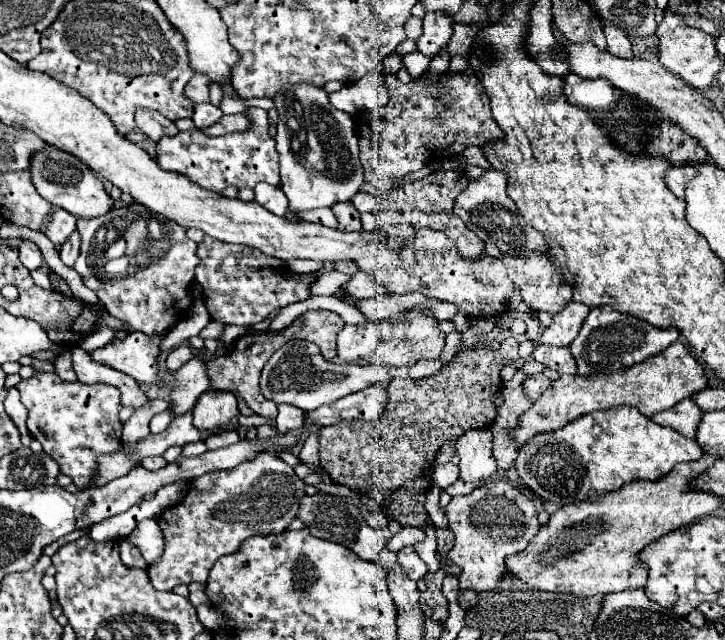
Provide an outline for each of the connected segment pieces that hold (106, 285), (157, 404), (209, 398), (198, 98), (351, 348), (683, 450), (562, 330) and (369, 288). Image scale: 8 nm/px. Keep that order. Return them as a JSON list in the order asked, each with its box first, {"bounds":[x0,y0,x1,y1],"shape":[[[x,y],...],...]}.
[{"bounds":[75,207,199,334],"shape":[[[127,207],[113,208],[104,216],[91,218],[91,220],[77,220],[77,230],[81,234],[81,254],[75,262],[75,270],[83,278],[83,284],[91,288],[99,302],[109,310],[111,316],[127,322],[133,330],[141,330],[143,334],[157,334],[157,332],[169,332],[191,308],[193,296],[191,286],[195,282],[195,266],[199,264],[199,258],[195,256],[197,244],[185,236],[185,228],[175,224],[173,220],[161,220],[161,234],[159,238],[145,238],[143,244],[149,246],[145,256],[159,256],[153,258],[145,268],[137,270],[137,274],[127,274],[129,266],[128,256],[124,255],[113,260],[103,260],[103,256],[93,258],[93,238],[99,230],[105,228],[105,224],[117,217],[126,216]]]},{"bounds":[123,398,169,444],"shape":[[[153,398],[149,406],[141,406],[135,410],[135,414],[123,424],[123,440],[129,444],[135,444],[137,440],[143,440],[149,436],[149,422],[155,414],[163,412],[169,404],[161,398]]]},{"bounds":[193,390,237,430],"shape":[[[223,390],[203,392],[193,408],[193,424],[201,430],[231,430],[237,428],[237,418],[237,398]]]},{"bounds":[187,74,209,104],"shape":[[[195,74],[193,80],[187,82],[187,98],[193,104],[209,102],[209,78],[203,74]]]},{"bounds":[337,320,381,362],"shape":[[[369,320],[359,326],[345,324],[343,330],[337,334],[337,356],[347,362],[369,356],[381,340],[377,324],[377,320]]]},{"bounds":[517,406,703,506],"shape":[[[621,406],[607,412],[591,412],[587,416],[577,418],[575,422],[567,424],[565,428],[549,434],[539,434],[533,440],[529,440],[525,446],[519,448],[517,456],[517,472],[521,480],[545,502],[551,502],[555,506],[567,506],[577,504],[589,496],[589,492],[611,492],[619,490],[629,482],[635,480],[659,480],[661,476],[667,476],[675,464],[681,462],[693,462],[703,456],[701,446],[695,440],[687,440],[683,434],[659,426],[651,422],[647,416],[637,412],[637,408]]]},{"bounds":[537,302,591,346],"shape":[[[577,302],[567,304],[559,314],[553,316],[551,326],[543,330],[537,342],[547,344],[547,346],[569,346],[575,334],[579,332],[583,320],[587,318],[589,310],[591,308],[587,308],[585,304],[577,304]]]},{"bounds":[339,272,383,300],"shape":[[[357,272],[355,276],[351,276],[351,280],[347,284],[343,284],[339,288],[339,292],[343,292],[343,296],[351,296],[355,300],[381,296],[381,290],[383,288],[379,286],[379,282],[373,282],[369,278],[369,274],[365,274],[365,272]]]}]

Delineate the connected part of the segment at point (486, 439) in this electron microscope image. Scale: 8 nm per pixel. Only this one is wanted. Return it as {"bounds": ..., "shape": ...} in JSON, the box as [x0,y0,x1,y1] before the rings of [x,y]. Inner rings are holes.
{"bounds":[455,428,497,482],"shape":[[[477,428],[465,432],[455,440],[455,454],[461,458],[461,480],[465,482],[481,482],[483,478],[491,478],[497,470],[493,452],[493,434],[491,428]]]}

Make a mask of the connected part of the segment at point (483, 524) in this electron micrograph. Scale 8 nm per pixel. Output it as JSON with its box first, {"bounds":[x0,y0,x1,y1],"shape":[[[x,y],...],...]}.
{"bounds":[445,480,541,592],"shape":[[[503,480],[485,482],[467,496],[451,498],[445,508],[445,516],[449,518],[449,528],[455,534],[455,542],[447,558],[461,568],[461,590],[471,588],[475,592],[481,592],[481,588],[497,588],[499,580],[505,576],[505,558],[521,552],[541,528],[535,500]]]}

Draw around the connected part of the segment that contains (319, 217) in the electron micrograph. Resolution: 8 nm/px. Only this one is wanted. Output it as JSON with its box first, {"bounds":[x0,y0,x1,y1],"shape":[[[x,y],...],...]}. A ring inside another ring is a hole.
{"bounds":[300,208,337,228],"shape":[[[318,208],[300,214],[304,221],[318,223],[329,228],[337,228],[337,220],[330,208]]]}

